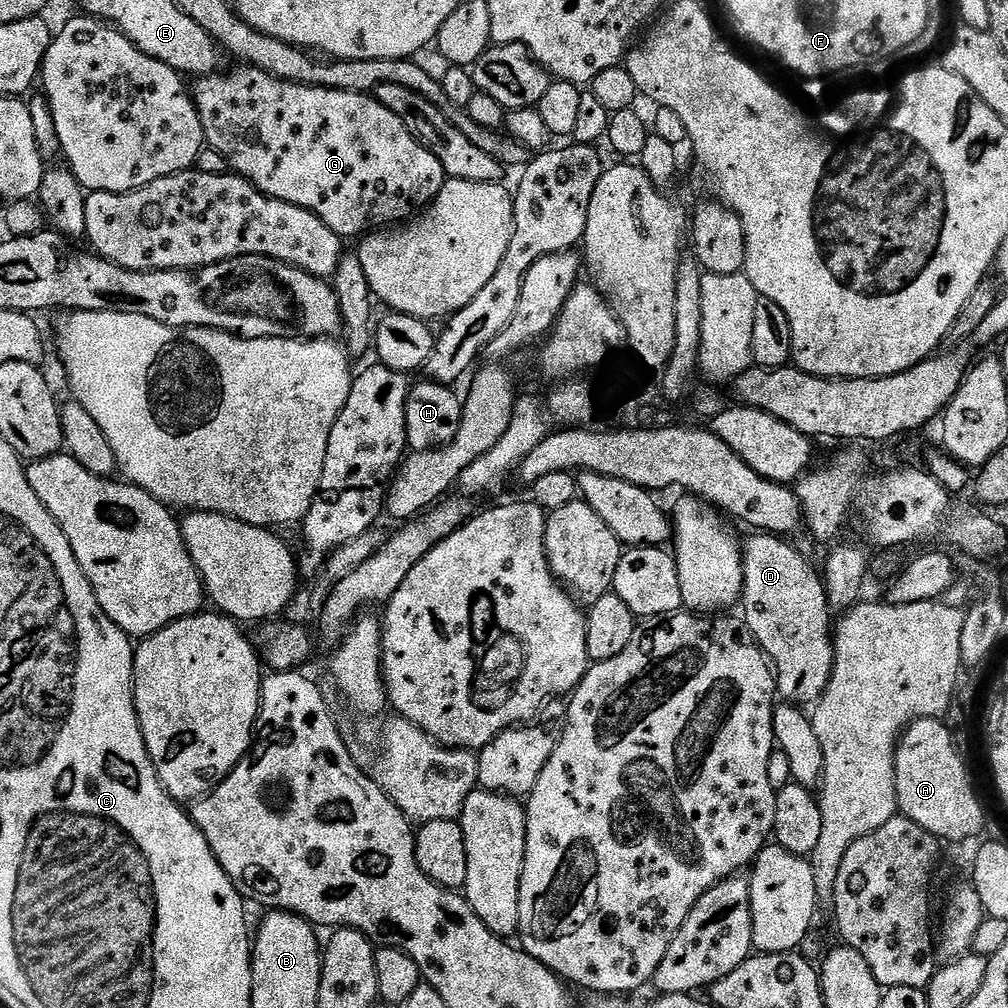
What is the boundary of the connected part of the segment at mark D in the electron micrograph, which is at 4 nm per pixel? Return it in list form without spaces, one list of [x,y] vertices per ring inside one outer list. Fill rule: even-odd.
[[[752,534],[747,541],[742,544],[742,551],[744,554],[744,591],[742,593],[742,605],[744,604],[744,613],[742,619],[749,632],[752,633],[753,640],[760,645],[760,649],[768,657],[776,678],[776,690],[781,701],[787,702],[793,706],[808,706],[820,699],[824,695],[826,686],[832,677],[832,665],[834,663],[834,616],[830,611],[828,602],[828,591],[824,589],[824,581],[821,573],[799,552],[796,548],[791,548],[787,544],[787,539],[781,538],[779,535],[773,534]]]

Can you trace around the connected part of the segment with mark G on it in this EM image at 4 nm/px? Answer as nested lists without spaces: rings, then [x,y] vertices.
[[[236,67],[238,68],[234,69],[233,72],[222,73],[223,71],[221,71],[219,74],[199,77],[195,81],[196,109],[202,118],[202,130],[207,147],[218,150],[218,154],[222,154],[222,158],[226,158],[229,169],[235,175],[243,176],[244,179],[249,180],[262,194],[310,210],[315,216],[322,218],[322,222],[326,222],[326,226],[330,226],[330,230],[334,230],[342,238],[348,238],[348,236],[356,235],[359,237],[369,230],[384,230],[389,226],[396,226],[407,221],[417,210],[427,208],[432,199],[442,190],[446,179],[442,162],[438,162],[438,158],[434,158],[434,154],[430,154],[430,150],[423,148],[410,134],[410,130],[406,130],[402,118],[398,118],[398,114],[386,110],[386,106],[382,106],[382,102],[378,102],[375,95],[295,84],[289,80],[279,80],[258,68]]]

